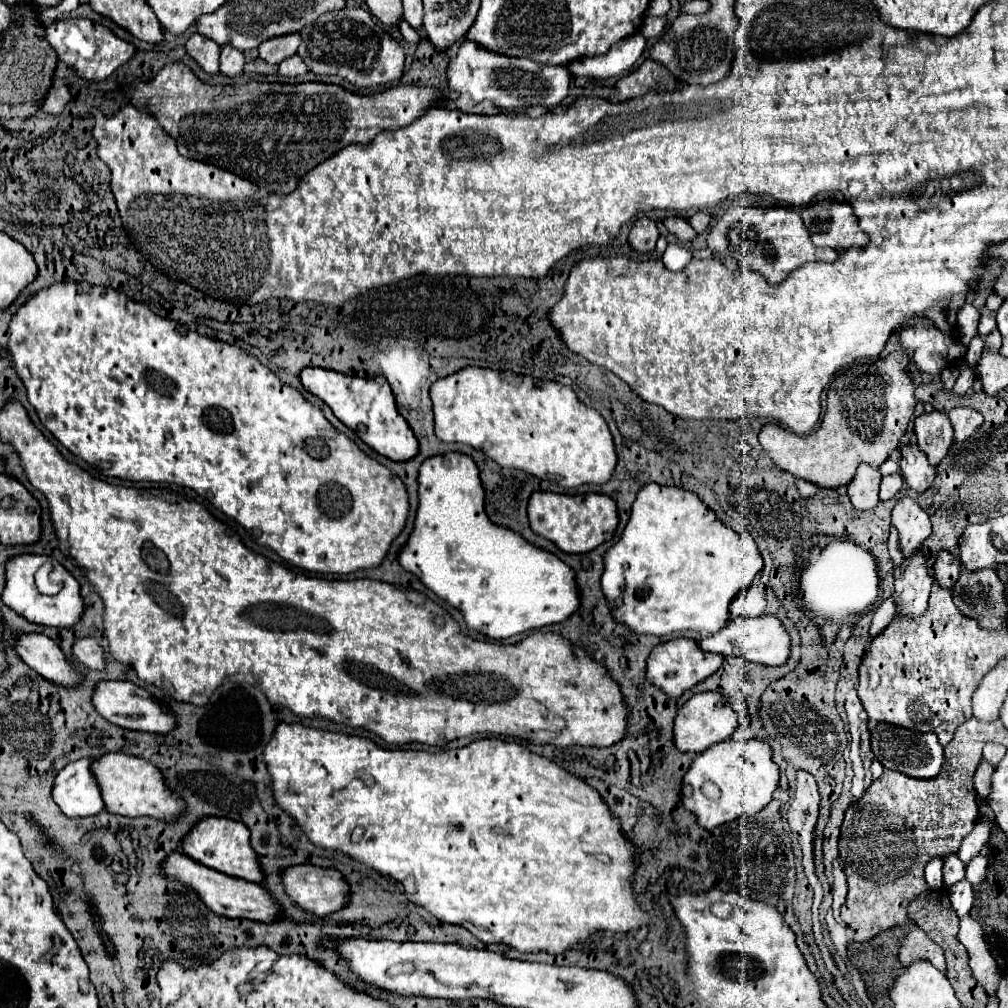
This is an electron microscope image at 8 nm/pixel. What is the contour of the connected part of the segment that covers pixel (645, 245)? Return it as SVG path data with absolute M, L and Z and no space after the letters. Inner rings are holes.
M639 218L633 222L631 232L629 232L629 244L637 252L653 252L657 238L659 238L659 228L655 220Z

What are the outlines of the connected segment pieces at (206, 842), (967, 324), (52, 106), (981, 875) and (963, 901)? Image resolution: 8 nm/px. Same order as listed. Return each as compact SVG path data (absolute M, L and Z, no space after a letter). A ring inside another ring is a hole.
M203 818L193 830L187 834L183 842L183 854L201 862L207 868L223 872L233 878L241 878L247 882L263 882L263 870L259 866L259 858L249 844L249 830L243 822L229 818Z
M967 302L961 312L959 312L959 336L961 336L961 342L963 344L969 344L979 332L977 332L977 326L979 326L979 310L973 308L971 302Z
M61 86L61 88L51 88L45 104L43 104L43 112L47 114L61 114L63 108L71 102L71 92L67 86Z
M975 856L969 864L967 864L967 880L971 884L981 884L985 880L987 874L987 866L989 866L989 858L987 856Z
M961 880L955 886L951 886L949 888L949 896L951 896L953 910L957 910L959 918L969 914L971 904L973 904L973 888L971 888L971 884L967 880Z

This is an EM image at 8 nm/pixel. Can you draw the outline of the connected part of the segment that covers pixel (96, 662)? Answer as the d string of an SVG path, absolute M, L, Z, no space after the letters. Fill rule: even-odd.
M81 638L73 644L73 656L85 664L91 670L103 670L105 668L105 650L99 646L93 638Z

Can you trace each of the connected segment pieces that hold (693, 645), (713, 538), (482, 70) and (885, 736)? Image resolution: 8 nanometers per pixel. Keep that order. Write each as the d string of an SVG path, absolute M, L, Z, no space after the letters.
M675 638L665 644L655 646L655 650L651 652L651 656L647 660L647 680L653 682L657 688L661 688L667 696L677 698L685 690L693 688L695 684L703 682L713 672L717 672L721 664L723 664L721 654L711 654L705 650L699 650L699 644L691 638Z
M647 484L637 494L629 524L621 540L605 554L601 586L617 622L627 624L637 634L665 636L671 632L719 632L729 622L731 600L751 586L763 558L751 536L741 536L725 526L717 514L695 494L675 486Z
M463 42L457 56L451 58L447 68L449 88L453 92L465 92L475 102L491 100L497 108L517 110L529 108L535 104L553 110L563 104L569 96L571 88L571 72L567 66L543 66L539 62L531 62L529 58L507 58L503 54L493 54L489 50L479 48L473 42Z
M879 724L877 730L871 732L871 750L875 758L883 764L883 768L921 780L937 778L943 772L943 764L945 764L943 746L939 744L935 732L913 732L891 724Z

